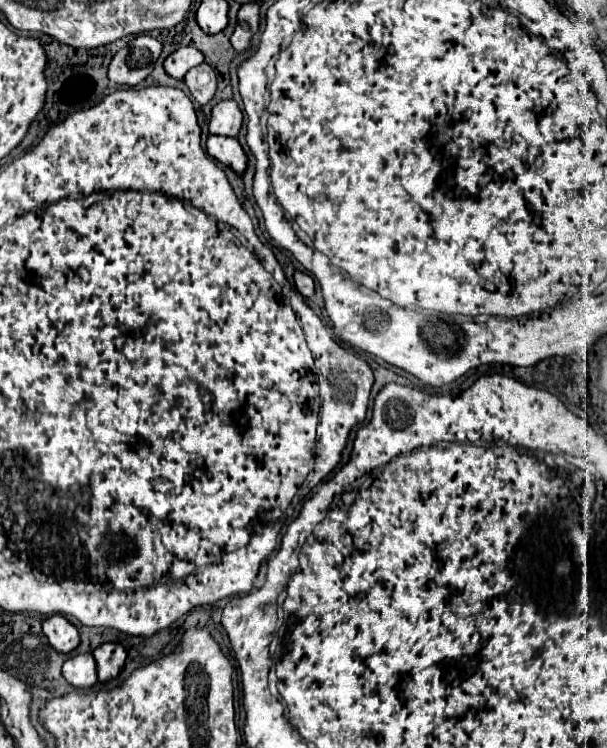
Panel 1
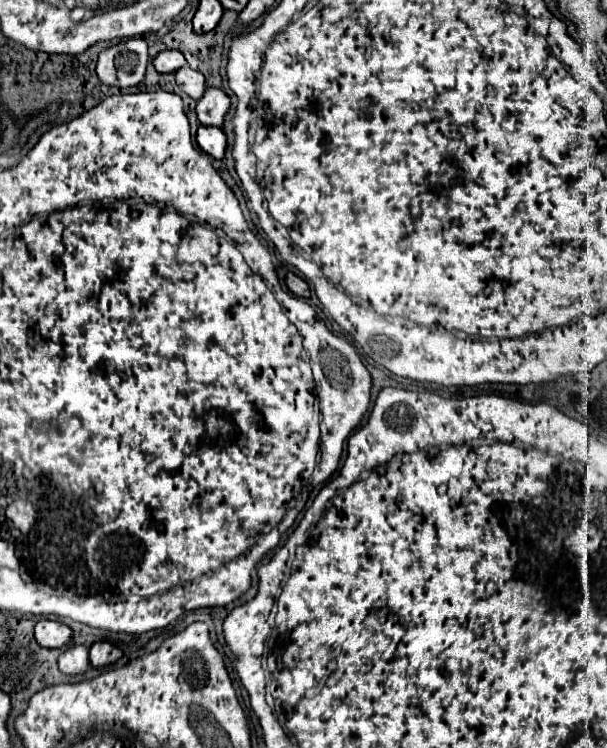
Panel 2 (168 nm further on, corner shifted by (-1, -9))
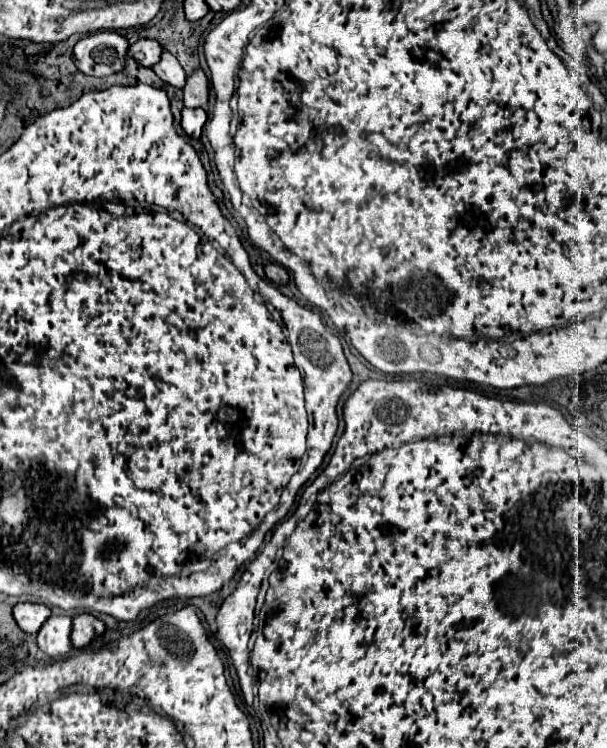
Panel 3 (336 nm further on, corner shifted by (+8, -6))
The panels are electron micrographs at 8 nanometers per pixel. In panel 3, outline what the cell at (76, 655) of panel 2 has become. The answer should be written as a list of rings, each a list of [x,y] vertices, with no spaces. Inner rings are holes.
[[[49,616],[49,622],[37,632],[37,646],[53,660],[63,658],[71,648],[71,618],[69,616]]]

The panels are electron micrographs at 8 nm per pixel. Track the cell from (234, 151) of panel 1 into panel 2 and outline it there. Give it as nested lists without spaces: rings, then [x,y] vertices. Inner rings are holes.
[[[200,125],[198,135],[196,135],[196,141],[198,141],[200,149],[206,155],[210,155],[214,159],[220,159],[220,161],[224,159],[224,155],[226,155],[226,135],[224,135],[222,129]]]

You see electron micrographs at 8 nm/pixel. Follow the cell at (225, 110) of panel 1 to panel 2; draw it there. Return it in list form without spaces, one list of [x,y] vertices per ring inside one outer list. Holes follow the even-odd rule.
[[[208,87],[204,97],[196,105],[198,121],[202,125],[216,125],[224,129],[224,117],[230,111],[230,97],[216,87]]]

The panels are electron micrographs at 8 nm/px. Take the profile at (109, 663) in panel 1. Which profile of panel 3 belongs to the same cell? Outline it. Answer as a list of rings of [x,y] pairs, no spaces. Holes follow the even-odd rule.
[[[79,614],[73,616],[73,626],[71,626],[71,644],[75,648],[81,648],[89,644],[93,638],[99,638],[105,632],[105,624],[97,620],[91,614]]]

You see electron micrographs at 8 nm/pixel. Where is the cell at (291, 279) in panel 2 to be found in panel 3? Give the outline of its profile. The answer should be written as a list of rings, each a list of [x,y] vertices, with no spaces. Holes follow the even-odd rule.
[[[265,262],[263,270],[265,270],[265,276],[267,276],[271,282],[275,282],[275,284],[287,284],[287,282],[289,282],[289,274],[287,274],[287,270],[285,270],[283,266],[279,266],[279,264]]]

